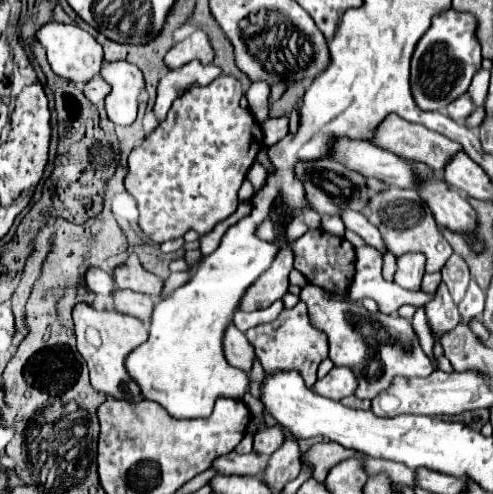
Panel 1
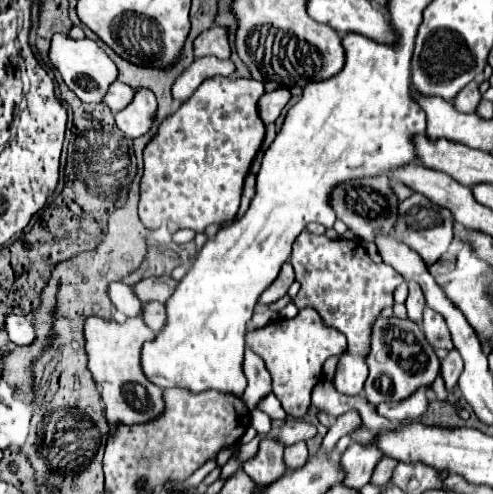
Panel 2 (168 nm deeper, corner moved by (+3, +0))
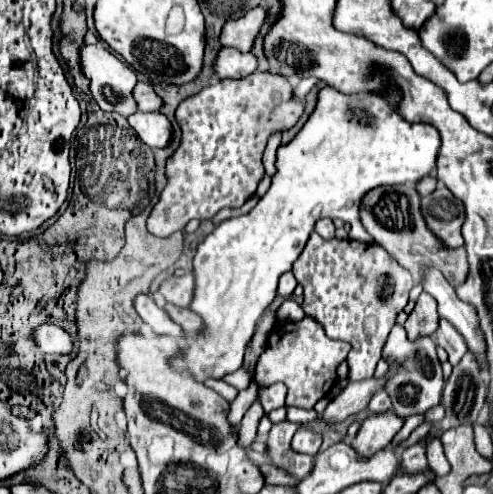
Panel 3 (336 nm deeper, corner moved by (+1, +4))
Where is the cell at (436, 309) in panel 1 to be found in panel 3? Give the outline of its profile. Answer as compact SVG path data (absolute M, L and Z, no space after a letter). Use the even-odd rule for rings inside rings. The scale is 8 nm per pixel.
M440 318L440 326L438 326L434 338L436 338L436 344L442 346L442 348L448 352L450 364L456 364L456 362L468 352L464 338L462 338L462 336L456 332L456 328L454 328L448 320L444 320L444 318Z

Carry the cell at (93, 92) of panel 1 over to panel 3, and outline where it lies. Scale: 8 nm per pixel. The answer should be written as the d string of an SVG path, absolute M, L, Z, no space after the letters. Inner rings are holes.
M138 82L136 92L132 92L132 94L136 96L138 108L144 112L158 112L162 106L162 100L156 96L152 84L148 84L148 82Z

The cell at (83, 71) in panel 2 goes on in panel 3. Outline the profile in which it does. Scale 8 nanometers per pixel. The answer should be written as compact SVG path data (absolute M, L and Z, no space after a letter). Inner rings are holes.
M82 44L78 48L78 62L80 62L80 70L84 78L90 82L90 94L102 110L110 110L110 112L116 110L122 116L130 116L138 110L132 98L132 88L136 84L136 72L124 62L120 62L108 48L100 44Z

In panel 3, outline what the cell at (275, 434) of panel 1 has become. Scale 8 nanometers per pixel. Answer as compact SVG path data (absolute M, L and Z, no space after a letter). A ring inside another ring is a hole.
M390 372L382 380L370 378L370 380L364 380L364 382L348 382L344 392L330 400L330 404L322 412L322 420L326 424L338 424L338 422L344 422L346 418L350 418L352 414L366 410L370 396L384 386L388 376L390 376Z

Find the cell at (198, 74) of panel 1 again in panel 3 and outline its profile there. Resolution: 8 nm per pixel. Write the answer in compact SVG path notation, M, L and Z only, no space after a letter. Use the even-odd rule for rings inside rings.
M222 48L212 64L212 70L220 78L244 78L256 70L254 54L238 52L236 48Z

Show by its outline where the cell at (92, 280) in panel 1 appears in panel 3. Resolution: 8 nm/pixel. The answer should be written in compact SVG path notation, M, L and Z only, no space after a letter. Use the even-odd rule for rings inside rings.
M140 294L140 296L136 296L134 308L136 308L138 316L140 316L156 334L170 334L170 336L176 336L176 338L182 338L182 336L184 336L182 328L176 326L160 306L156 306L156 302L154 302L154 298L152 298L150 294Z

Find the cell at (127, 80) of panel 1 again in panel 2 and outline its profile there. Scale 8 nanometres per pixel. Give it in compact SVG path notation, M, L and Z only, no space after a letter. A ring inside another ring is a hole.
M136 90L136 96L132 104L128 104L124 110L116 112L116 124L118 128L130 136L140 138L150 132L154 118L156 118L156 98L150 90Z

